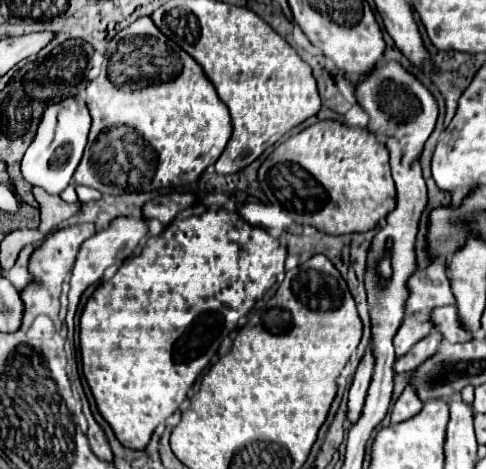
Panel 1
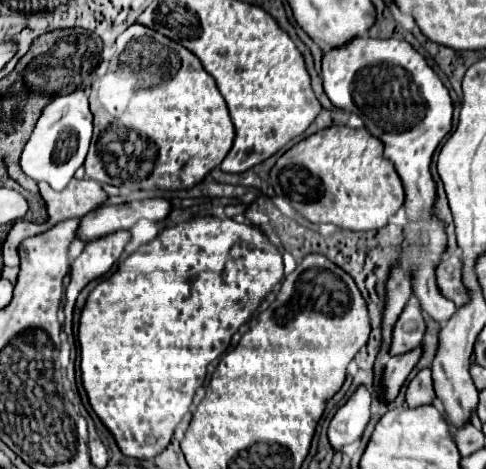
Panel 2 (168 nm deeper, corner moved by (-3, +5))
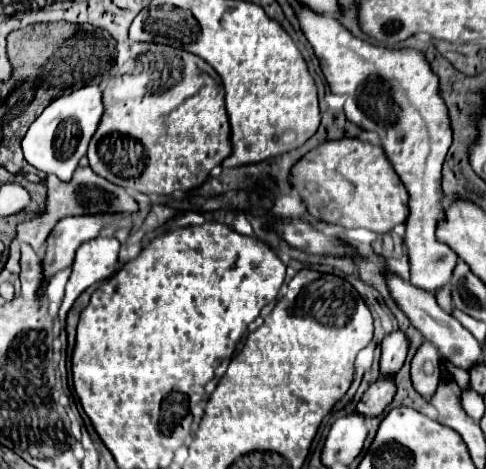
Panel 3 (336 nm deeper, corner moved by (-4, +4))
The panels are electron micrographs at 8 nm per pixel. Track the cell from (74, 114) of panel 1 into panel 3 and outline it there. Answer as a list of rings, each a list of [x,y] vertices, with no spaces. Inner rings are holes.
[[[86,85],[70,95],[58,97],[48,105],[48,109],[30,125],[28,133],[22,139],[22,151],[30,165],[46,175],[58,175],[60,179],[70,179],[78,167],[80,157],[86,155],[86,147],[92,135],[98,129],[98,123],[104,115],[102,89],[98,85]]]

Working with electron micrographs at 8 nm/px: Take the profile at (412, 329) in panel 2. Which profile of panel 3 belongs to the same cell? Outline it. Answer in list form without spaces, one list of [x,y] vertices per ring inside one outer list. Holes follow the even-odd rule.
[[[394,331],[392,335],[388,335],[382,341],[382,357],[380,357],[380,375],[382,377],[394,377],[404,361],[406,361],[406,353],[408,353],[408,339],[404,337],[402,331]]]

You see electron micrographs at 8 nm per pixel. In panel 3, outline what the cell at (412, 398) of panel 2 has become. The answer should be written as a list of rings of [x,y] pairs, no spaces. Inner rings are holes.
[[[424,341],[412,359],[412,383],[424,397],[436,393],[440,377],[440,351],[432,343]]]

